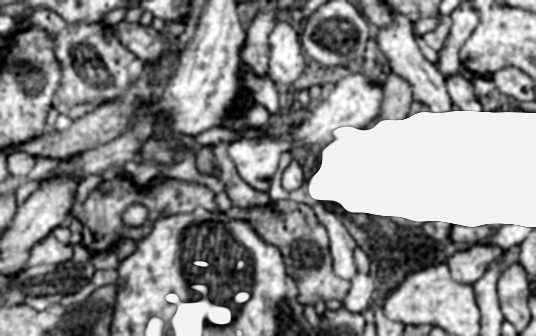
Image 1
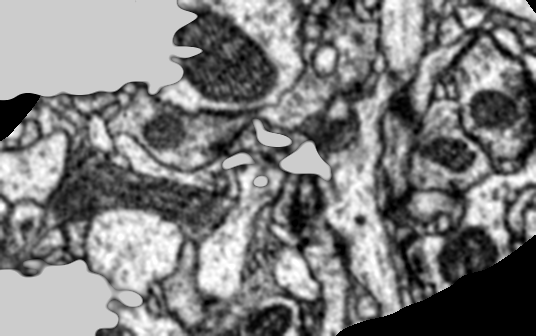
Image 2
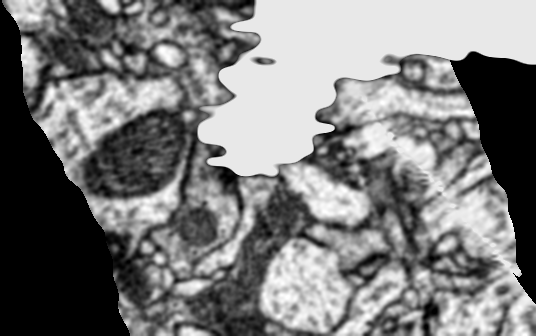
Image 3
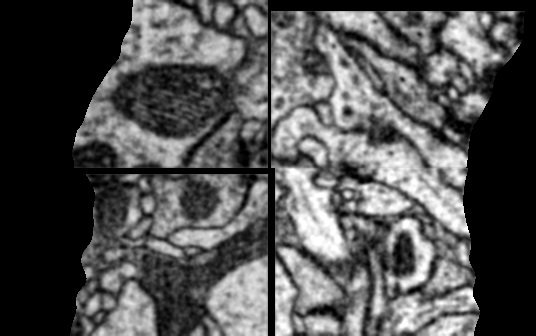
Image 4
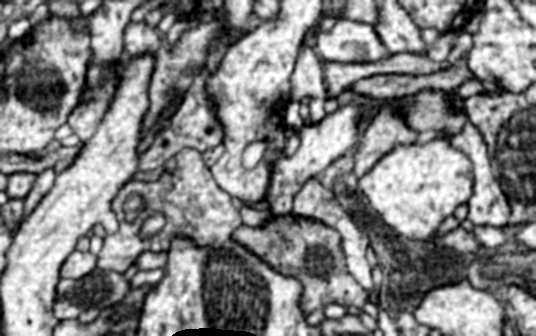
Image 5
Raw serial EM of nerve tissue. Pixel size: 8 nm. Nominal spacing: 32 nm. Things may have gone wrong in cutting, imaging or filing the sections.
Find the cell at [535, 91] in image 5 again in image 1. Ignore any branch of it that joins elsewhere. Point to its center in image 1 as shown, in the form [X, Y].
[515, 83]

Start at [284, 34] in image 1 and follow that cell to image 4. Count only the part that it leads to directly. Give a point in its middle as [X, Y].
[378, 200]

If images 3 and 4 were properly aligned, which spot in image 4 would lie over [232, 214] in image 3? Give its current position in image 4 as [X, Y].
[234, 207]

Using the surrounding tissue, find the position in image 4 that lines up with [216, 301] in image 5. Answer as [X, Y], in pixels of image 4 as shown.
[168, 79]

